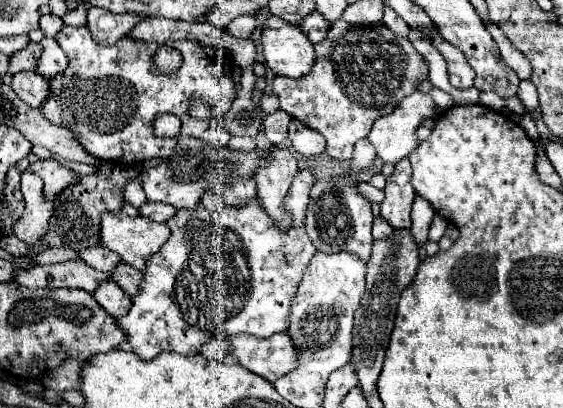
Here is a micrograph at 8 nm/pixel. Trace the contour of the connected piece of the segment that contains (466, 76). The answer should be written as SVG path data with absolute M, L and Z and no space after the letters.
M435 32L431 40L433 40L433 44L439 48L439 52L445 56L451 86L457 88L457 90L467 90L467 88L471 88L471 86L473 86L475 72L473 72L473 68L467 64L465 56L463 56L455 46L451 46L449 42L445 42L439 32Z

